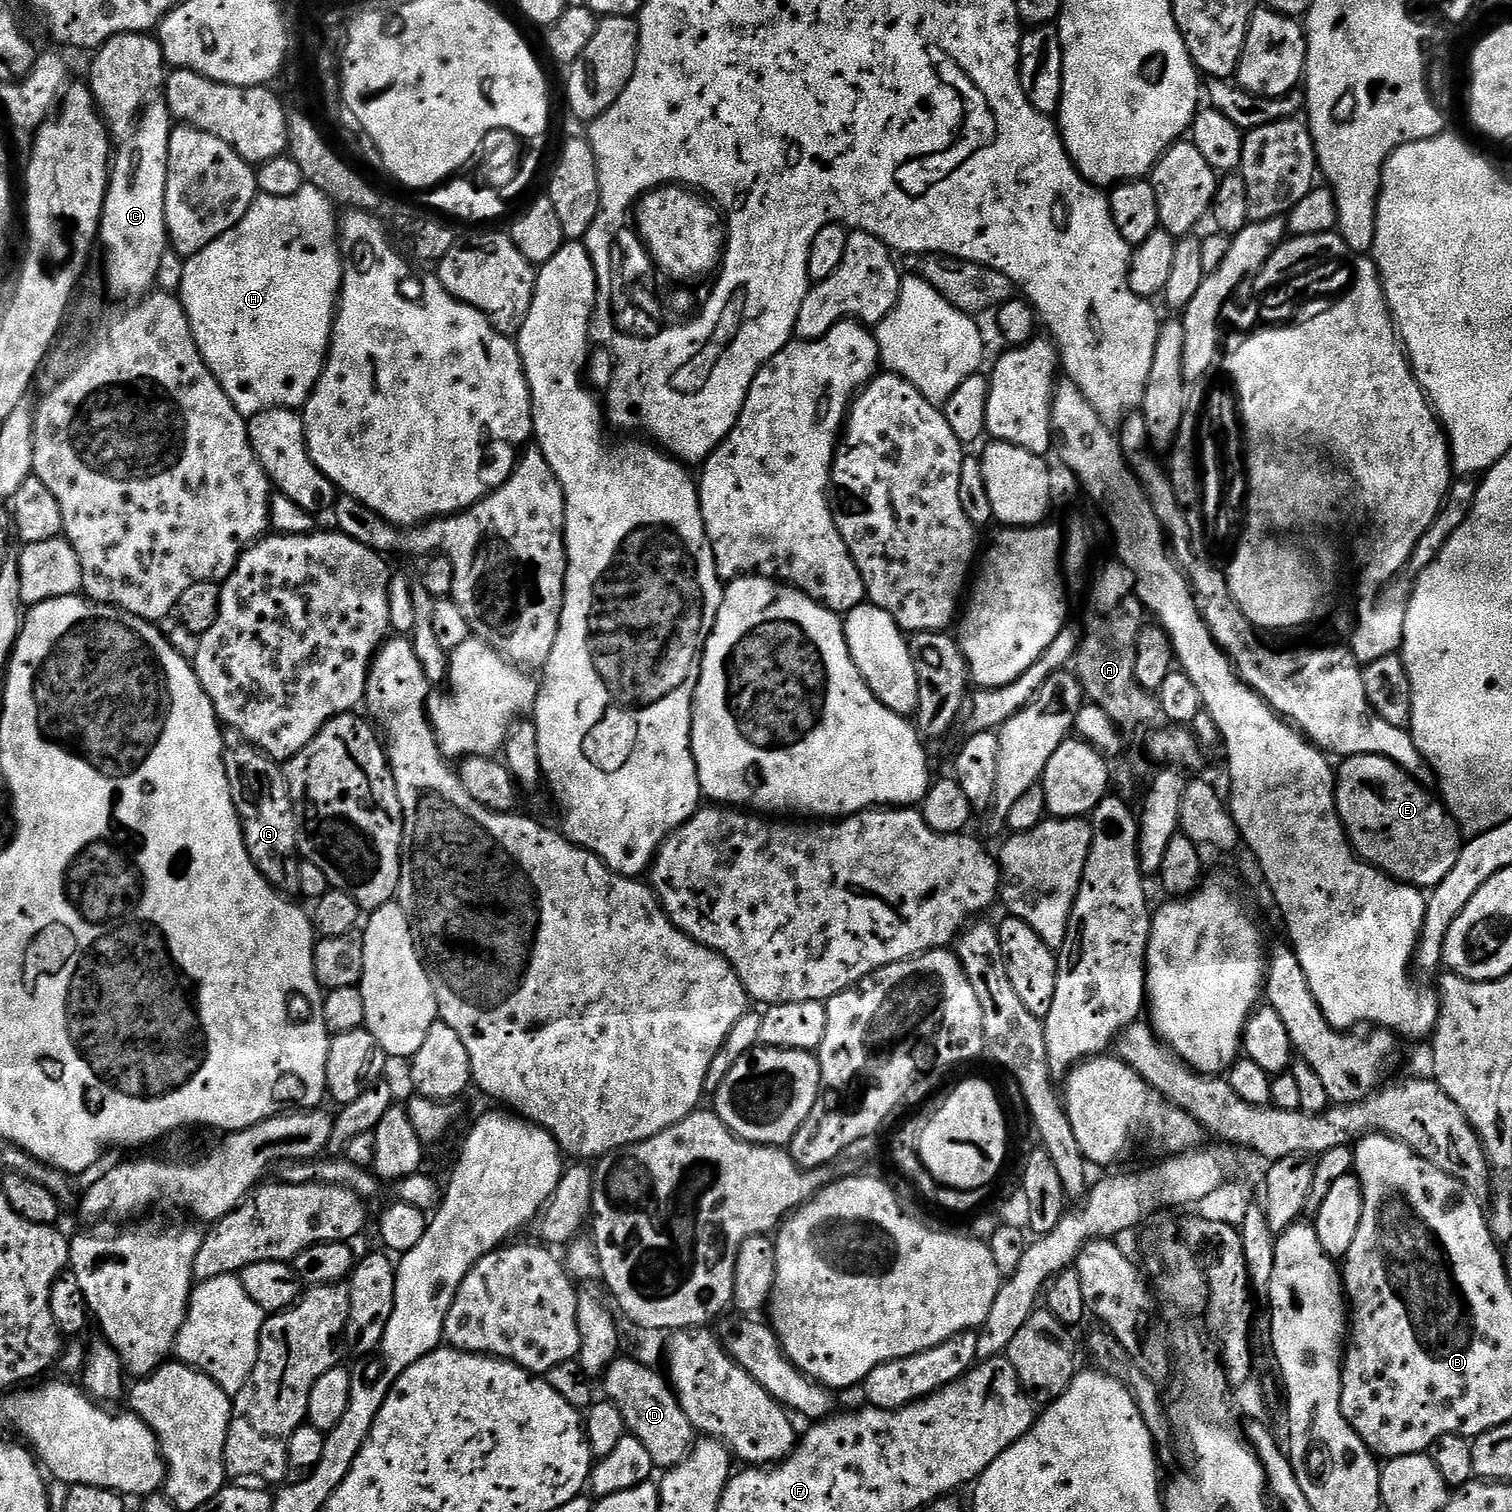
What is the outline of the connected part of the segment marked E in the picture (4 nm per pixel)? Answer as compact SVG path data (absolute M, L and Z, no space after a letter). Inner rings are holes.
M1350 756L1341 764L1344 765L1336 772L1336 809L1356 855L1373 868L1387 872L1393 880L1413 884L1421 890L1438 886L1438 882L1450 874L1462 847L1461 833L1447 807L1435 795L1432 797L1421 781L1409 776L1386 758Z

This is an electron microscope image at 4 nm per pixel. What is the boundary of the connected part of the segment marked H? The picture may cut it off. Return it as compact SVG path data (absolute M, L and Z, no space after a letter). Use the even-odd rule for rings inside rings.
M311 186L298 190L298 194L290 194L290 198L274 198L260 194L250 206L250 210L246 210L246 218L242 218L238 226L226 230L226 234L210 242L210 246L202 249L197 256L189 256L184 260L184 273L178 295L188 315L194 342L206 366L214 374L214 378L218 378L230 402L234 402L234 406L245 418L257 416L259 412L265 412L271 408L303 409L304 403L310 398L322 374L324 361L328 355L328 346L332 342L332 321L336 318L340 285L344 282L346 271L346 264L342 259L342 248L338 243L338 216L336 220L332 211L334 211L334 205L326 193Z

